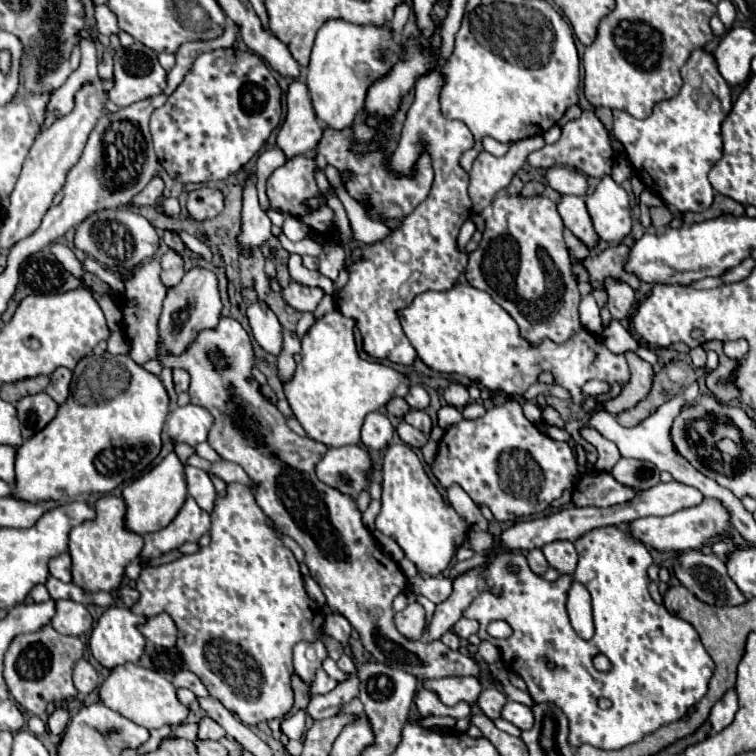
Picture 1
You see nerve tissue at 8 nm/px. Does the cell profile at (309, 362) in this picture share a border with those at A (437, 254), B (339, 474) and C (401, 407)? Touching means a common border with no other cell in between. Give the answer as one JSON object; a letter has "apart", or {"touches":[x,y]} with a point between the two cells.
{"A":{"touches":[346,315]},"B":{"touches":[343,445]},"C":{"touches":[392,397]}}

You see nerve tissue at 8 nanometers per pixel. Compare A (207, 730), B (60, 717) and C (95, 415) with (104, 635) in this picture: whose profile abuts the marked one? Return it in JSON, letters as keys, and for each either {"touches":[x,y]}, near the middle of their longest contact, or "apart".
{"A":"apart","B":"apart","C":"apart"}

